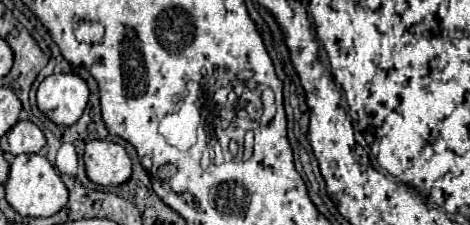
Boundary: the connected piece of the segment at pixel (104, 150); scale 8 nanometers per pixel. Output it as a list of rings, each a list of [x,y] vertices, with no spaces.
[[[88,141],[84,163],[90,181],[98,185],[122,185],[132,173],[126,149],[112,141]]]

